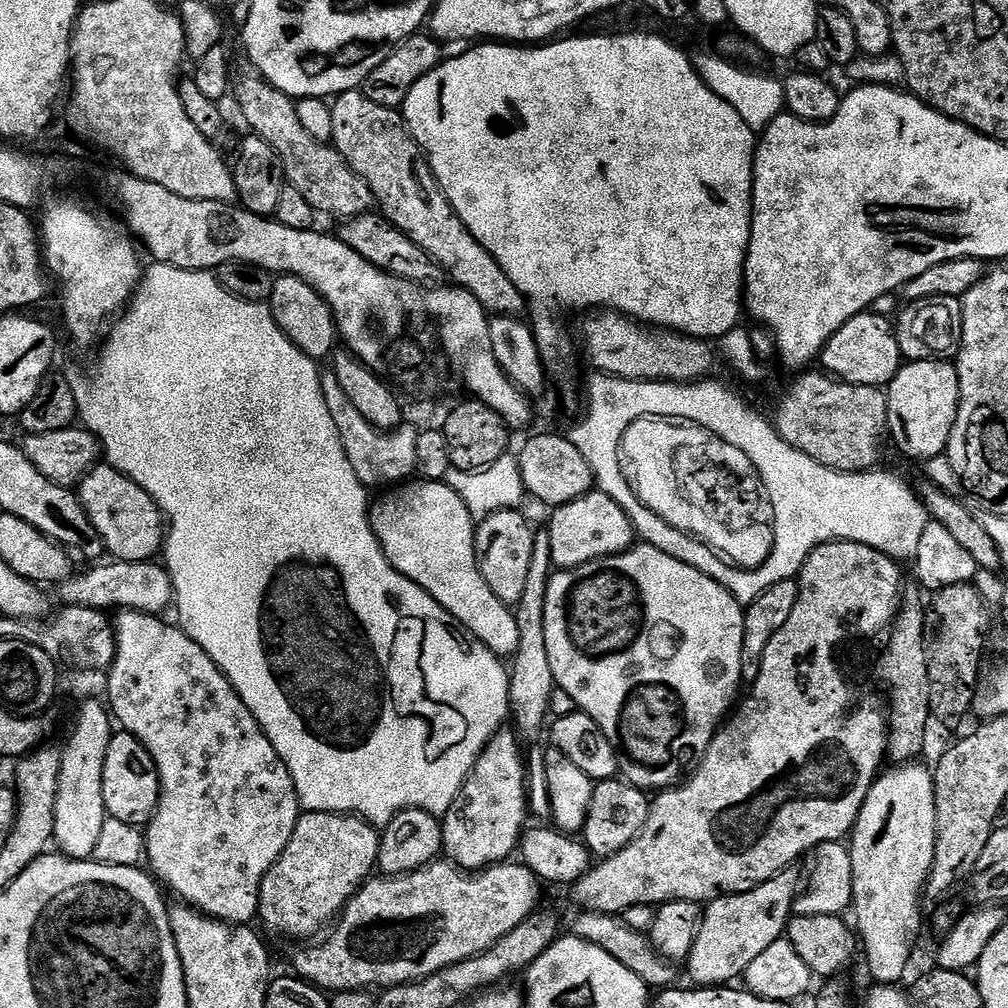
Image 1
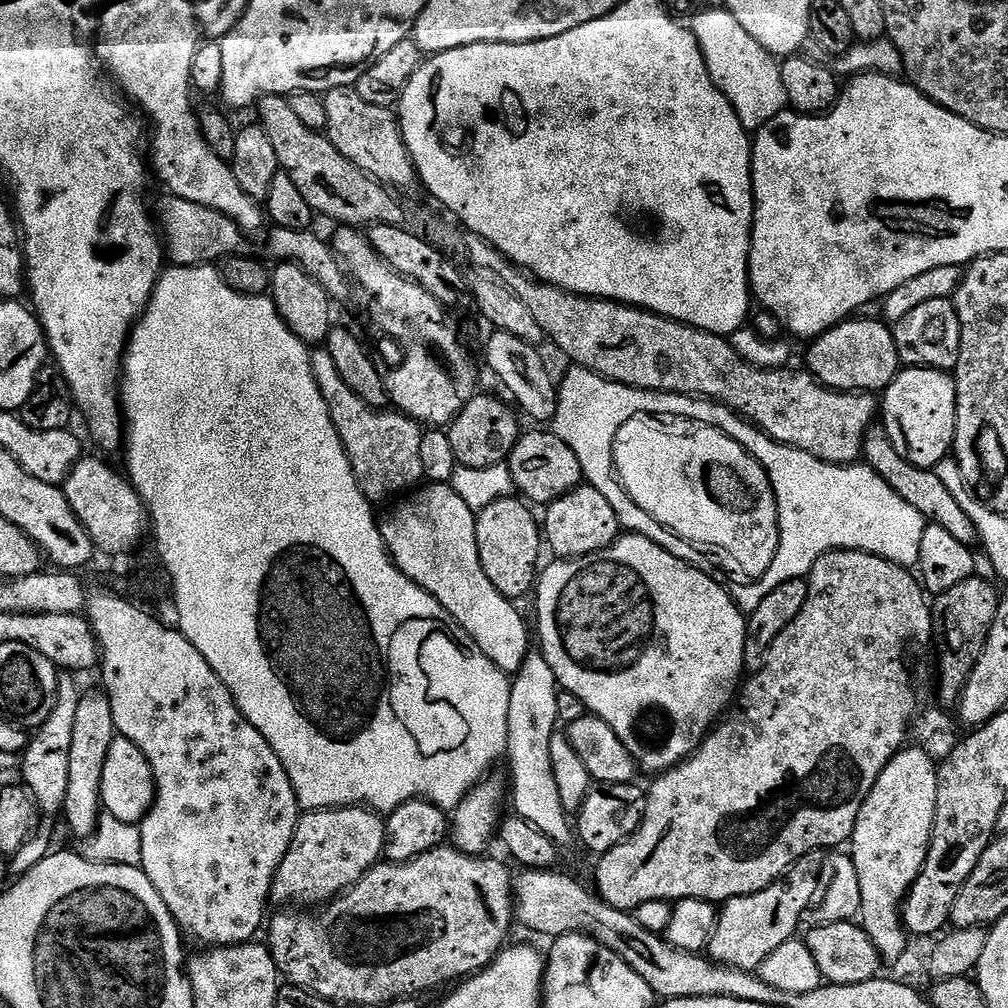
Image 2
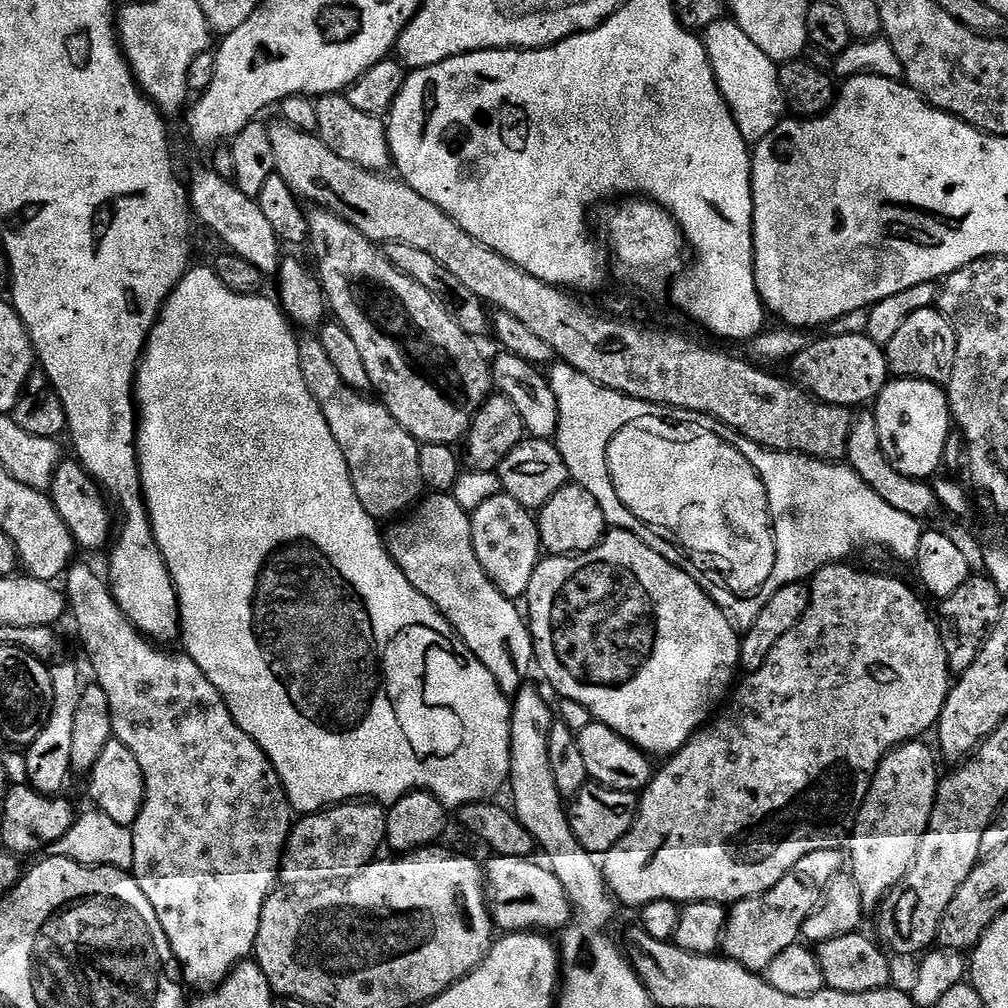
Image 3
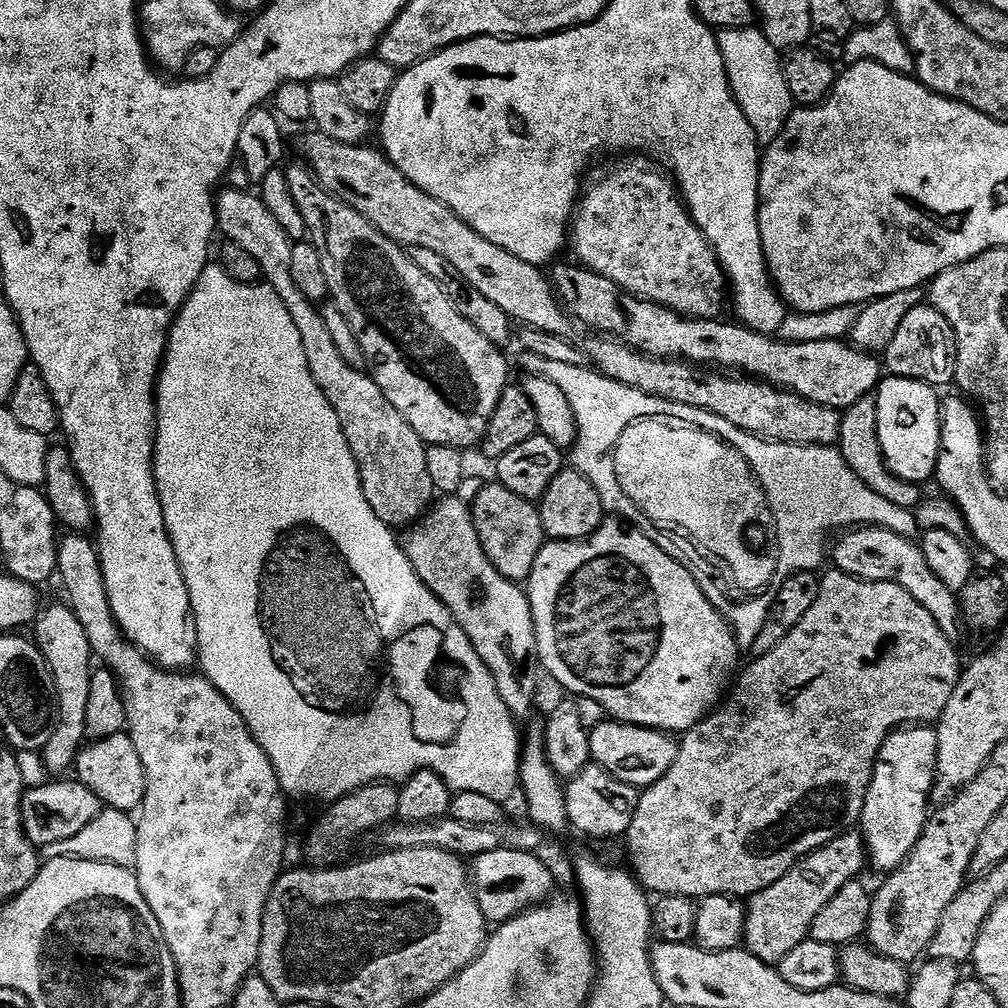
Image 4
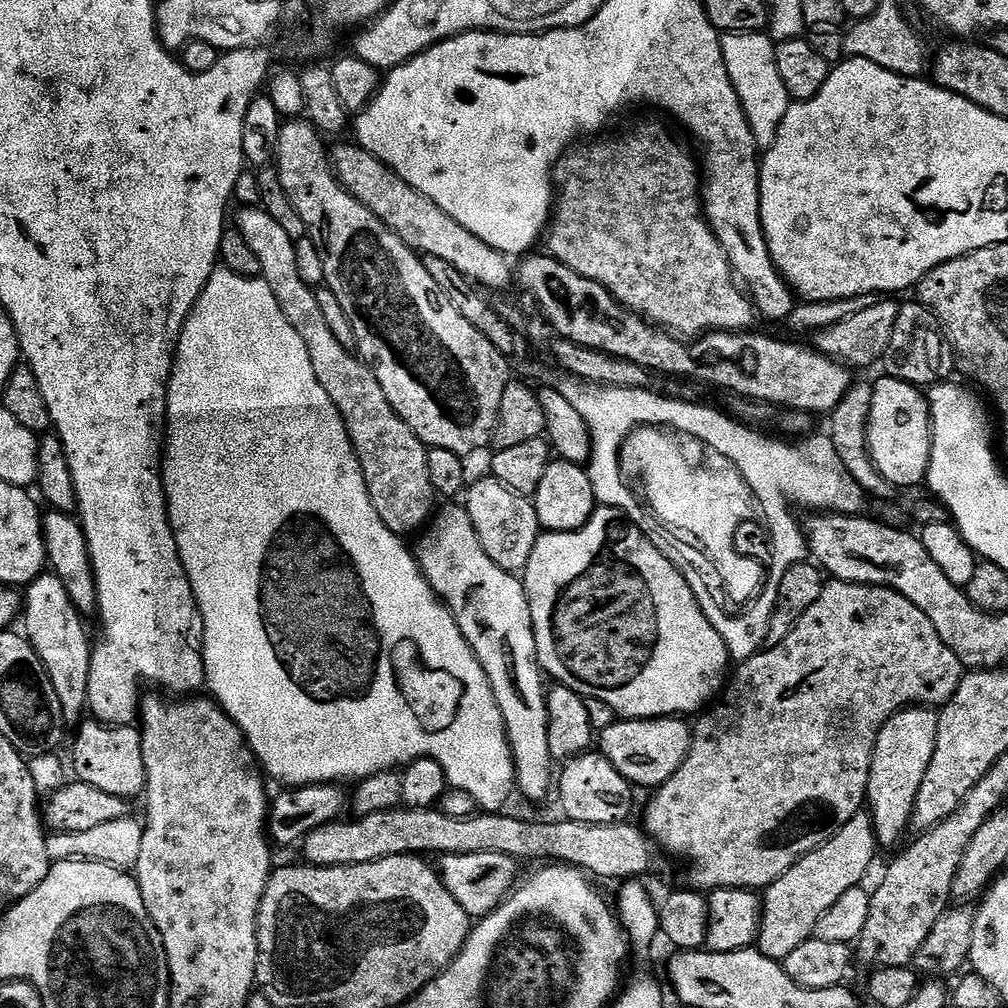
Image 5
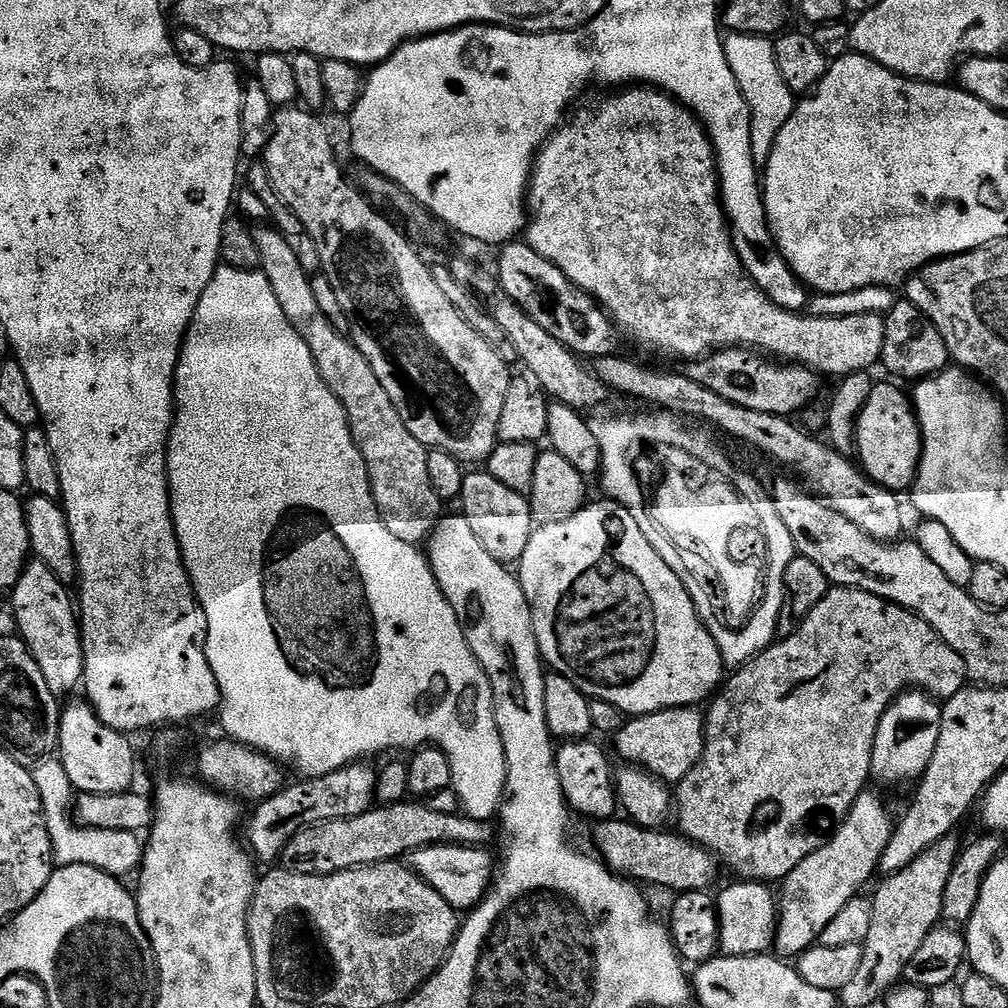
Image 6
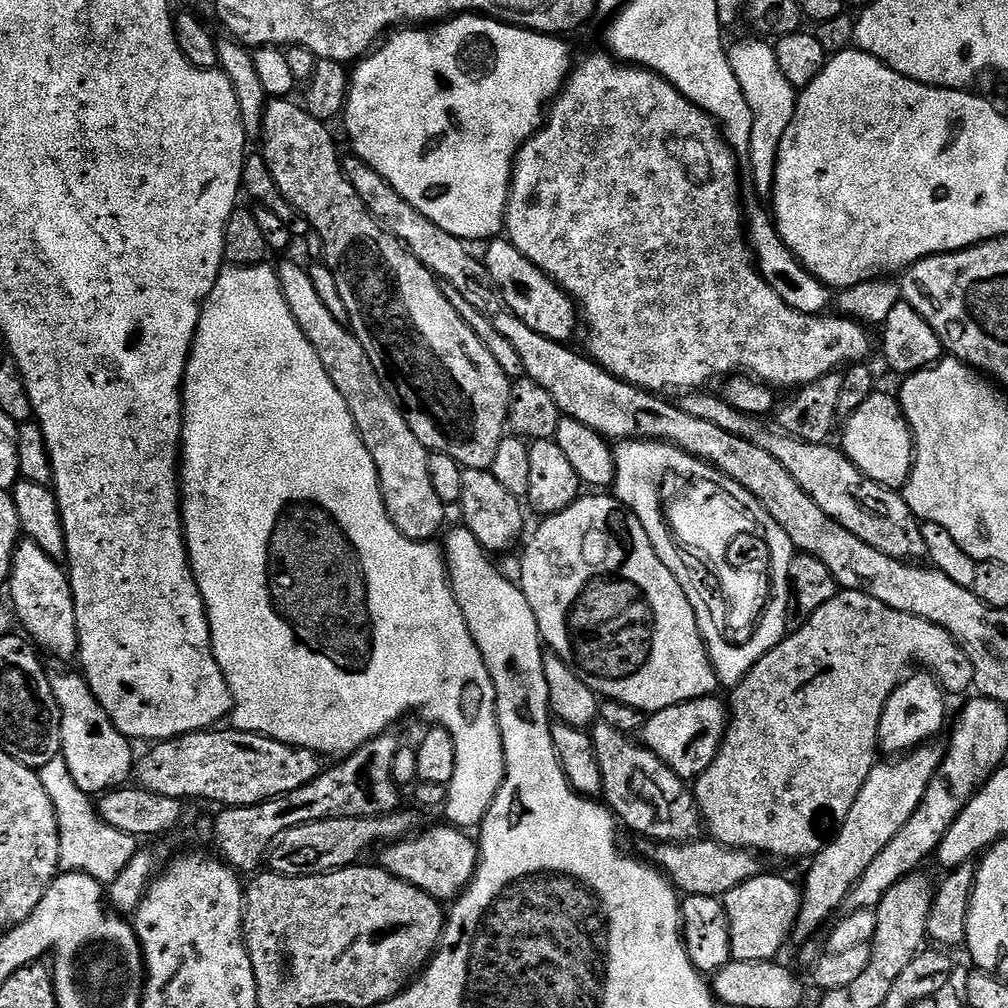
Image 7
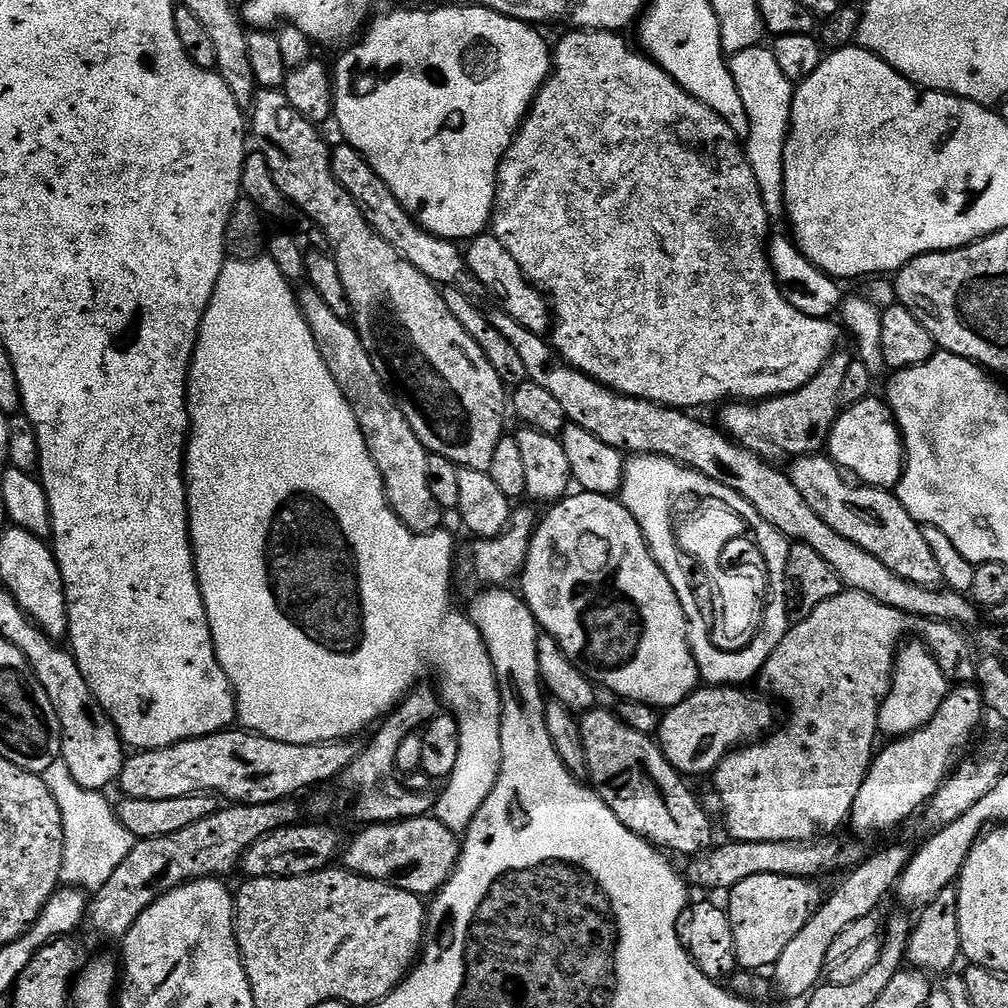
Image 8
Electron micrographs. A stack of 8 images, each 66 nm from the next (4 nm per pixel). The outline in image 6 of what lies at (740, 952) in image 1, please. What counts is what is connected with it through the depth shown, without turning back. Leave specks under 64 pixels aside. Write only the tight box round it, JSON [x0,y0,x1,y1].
[774,790,894,958]

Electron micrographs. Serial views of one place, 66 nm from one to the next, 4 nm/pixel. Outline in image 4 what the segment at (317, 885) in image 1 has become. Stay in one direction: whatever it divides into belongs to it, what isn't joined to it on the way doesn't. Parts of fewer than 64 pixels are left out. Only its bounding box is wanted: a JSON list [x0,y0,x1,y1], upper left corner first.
[308,782,400,866]

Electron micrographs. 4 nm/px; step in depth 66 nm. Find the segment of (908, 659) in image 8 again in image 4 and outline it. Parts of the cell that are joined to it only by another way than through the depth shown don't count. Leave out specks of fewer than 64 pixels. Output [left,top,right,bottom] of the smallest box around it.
[858,726,938,874]

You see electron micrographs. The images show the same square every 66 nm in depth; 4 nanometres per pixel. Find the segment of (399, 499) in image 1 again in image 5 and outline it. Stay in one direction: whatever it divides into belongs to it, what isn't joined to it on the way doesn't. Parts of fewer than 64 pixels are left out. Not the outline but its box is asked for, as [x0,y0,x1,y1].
[414,502,554,800]

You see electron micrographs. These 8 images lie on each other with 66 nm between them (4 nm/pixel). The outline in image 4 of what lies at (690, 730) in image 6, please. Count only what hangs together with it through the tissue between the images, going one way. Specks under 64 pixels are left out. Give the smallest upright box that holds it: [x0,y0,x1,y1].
[588,718,680,790]

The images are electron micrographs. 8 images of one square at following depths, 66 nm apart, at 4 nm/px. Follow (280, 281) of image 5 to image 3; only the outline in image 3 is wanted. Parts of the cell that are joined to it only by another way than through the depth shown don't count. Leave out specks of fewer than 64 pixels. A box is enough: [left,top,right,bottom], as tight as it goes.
[190,172,426,518]

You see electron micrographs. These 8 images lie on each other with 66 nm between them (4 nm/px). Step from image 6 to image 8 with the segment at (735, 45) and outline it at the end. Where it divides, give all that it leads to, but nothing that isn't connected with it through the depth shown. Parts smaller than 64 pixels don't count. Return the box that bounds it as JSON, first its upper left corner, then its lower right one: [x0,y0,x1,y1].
[734,47,794,225]

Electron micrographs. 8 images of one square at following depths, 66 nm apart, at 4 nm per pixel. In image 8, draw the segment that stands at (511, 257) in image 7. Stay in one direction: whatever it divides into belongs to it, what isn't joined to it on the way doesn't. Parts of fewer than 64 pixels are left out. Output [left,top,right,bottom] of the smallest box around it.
[466,234,554,337]

